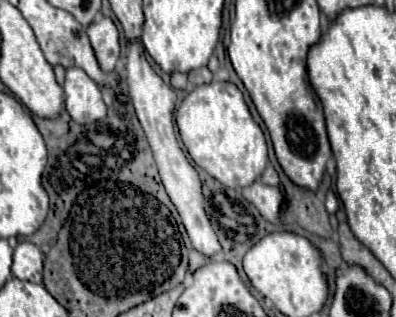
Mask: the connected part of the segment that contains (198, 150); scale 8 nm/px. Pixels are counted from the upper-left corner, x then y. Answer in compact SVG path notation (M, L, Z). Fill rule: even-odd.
M232 82L196 86L176 112L180 138L192 160L228 188L244 188L260 178L268 164L262 128L254 122L242 92Z

